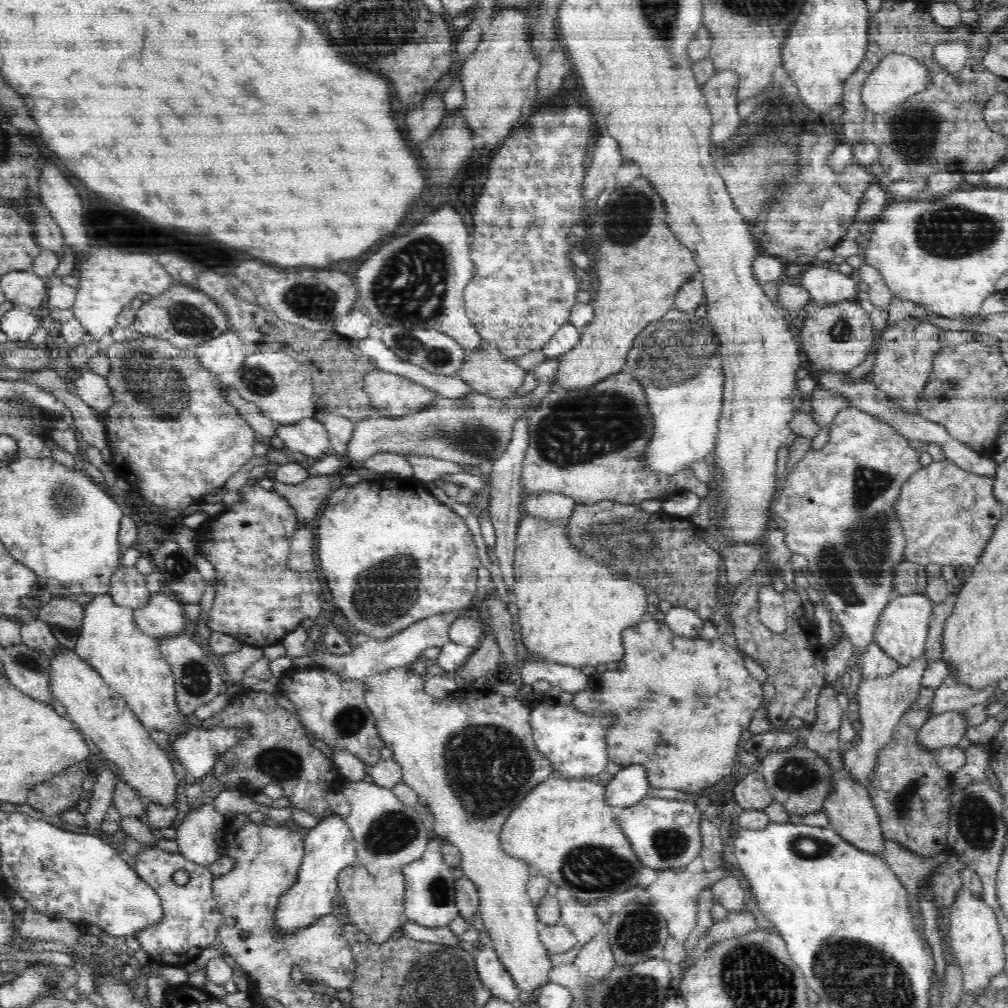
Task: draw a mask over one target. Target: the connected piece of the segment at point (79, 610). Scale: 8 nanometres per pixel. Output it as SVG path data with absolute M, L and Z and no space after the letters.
M52 596L50 602L38 614L50 626L56 626L66 633L77 634L84 620L83 601L73 602L61 596Z

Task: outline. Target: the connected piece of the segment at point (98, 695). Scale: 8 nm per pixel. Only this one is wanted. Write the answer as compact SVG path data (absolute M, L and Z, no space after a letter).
M75 649L62 650L49 658L49 689L67 710L67 717L76 724L78 730L91 738L100 749L102 760L118 769L126 783L134 788L142 798L160 803L162 807L172 807L176 802L176 776L172 770L171 758L160 750L148 736L148 729L137 719L136 713L112 688L102 675L78 658Z

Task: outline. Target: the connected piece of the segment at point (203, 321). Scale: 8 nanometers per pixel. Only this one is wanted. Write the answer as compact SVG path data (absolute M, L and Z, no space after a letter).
M174 283L164 292L151 297L136 309L135 321L130 326L144 336L165 337L182 348L197 347L210 338L216 338L231 330L229 318L224 309L215 303L201 289L181 283Z

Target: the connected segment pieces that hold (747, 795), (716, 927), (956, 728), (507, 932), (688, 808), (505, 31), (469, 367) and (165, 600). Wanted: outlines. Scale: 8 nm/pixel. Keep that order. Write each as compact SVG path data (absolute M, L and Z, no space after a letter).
M755 771L753 774L740 778L733 788L733 793L735 800L744 810L757 809L766 808L774 801L768 790L764 777Z
M744 906L742 912L730 912L707 929L709 947L726 938L742 937L744 933L751 932L754 928L758 928L758 920Z
M960 710L936 714L922 725L918 734L919 744L934 750L957 746L967 728Z
M406 667L390 669L372 676L364 680L366 685L369 685L370 692L366 694L366 703L373 713L375 722L378 722L378 733L385 740L385 747L392 750L393 758L399 763L402 769L401 782L407 784L419 796L418 803L425 806L433 815L436 824L433 826L434 832L438 834L439 840L445 840L460 851L460 866L465 876L478 890L478 918L479 926L486 929L490 934L491 946L497 953L501 960L504 969L511 975L511 979L518 986L520 990L534 990L534 988L542 988L550 982L549 974L552 969L552 962L548 960L548 950L546 946L542 945L540 931L540 922L537 919L537 906L531 901L527 893L527 884L531 877L528 871L530 866L527 862L519 858L512 857L501 847L501 830L502 825L506 822L510 813L526 798L526 794L534 788L537 784L544 782L547 778L556 775L554 767L542 754L539 754L538 749L535 747L533 740L532 727L530 726L530 711L522 706L521 701L516 698L501 696L490 689L469 691L464 689L463 697L454 699L453 701L445 699L437 699L430 696L424 690L424 676L412 673Z
M644 797L636 804L617 811L616 819L633 851L640 857L641 864L658 871L690 866L702 850L700 825L705 815L695 803L689 801Z
M501 10L500 16L489 25L490 30L483 32L478 48L460 66L458 75L465 93L462 113L468 129L480 147L494 152L531 102L530 86L538 76L540 63L530 52L526 16L520 10Z
M484 343L478 352L468 352L458 377L477 393L493 399L512 399L527 371L503 358L493 344Z
M155 593L148 607L134 610L134 618L144 634L161 639L182 634L188 628L184 606L170 597Z

